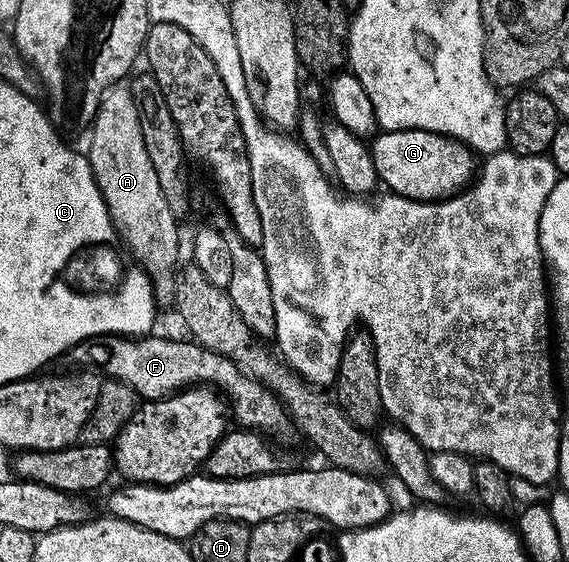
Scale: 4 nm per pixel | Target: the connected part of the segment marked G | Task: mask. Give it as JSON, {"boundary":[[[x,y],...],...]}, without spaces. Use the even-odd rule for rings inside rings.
{"boundary":[[[421,129],[379,132],[369,144],[377,180],[387,190],[415,201],[440,201],[461,192],[476,173],[473,150],[463,142]]]}

